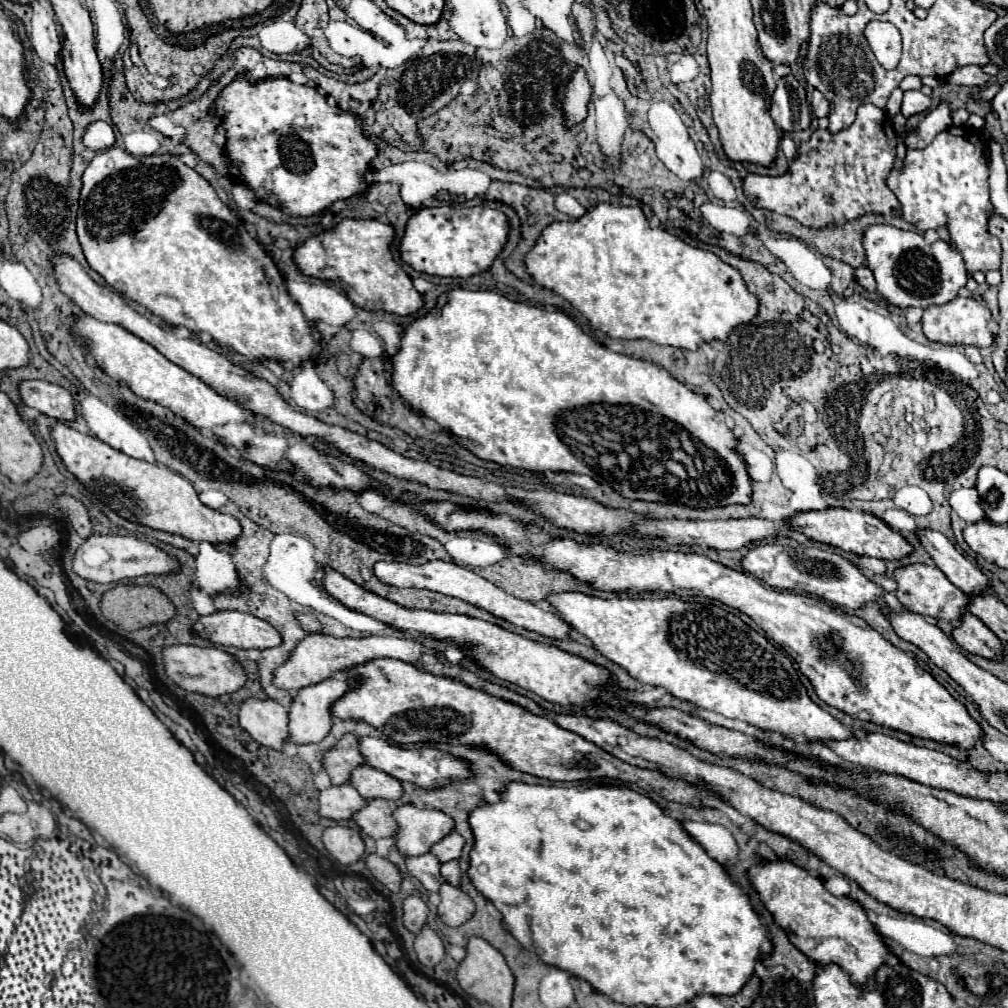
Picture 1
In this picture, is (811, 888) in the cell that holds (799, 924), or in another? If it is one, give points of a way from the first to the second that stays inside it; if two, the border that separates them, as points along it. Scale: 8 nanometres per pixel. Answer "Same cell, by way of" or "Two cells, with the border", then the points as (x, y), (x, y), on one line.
Same cell, by way of (812, 916)

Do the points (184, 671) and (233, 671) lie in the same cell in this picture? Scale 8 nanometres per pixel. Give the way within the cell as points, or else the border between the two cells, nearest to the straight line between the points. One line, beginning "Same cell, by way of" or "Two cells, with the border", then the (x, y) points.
Same cell, by way of (205, 671)

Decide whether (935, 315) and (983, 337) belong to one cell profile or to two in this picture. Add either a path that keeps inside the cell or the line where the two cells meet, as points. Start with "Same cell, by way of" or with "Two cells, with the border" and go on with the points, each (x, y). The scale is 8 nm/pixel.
Same cell, by way of (937, 310), (975, 321)

